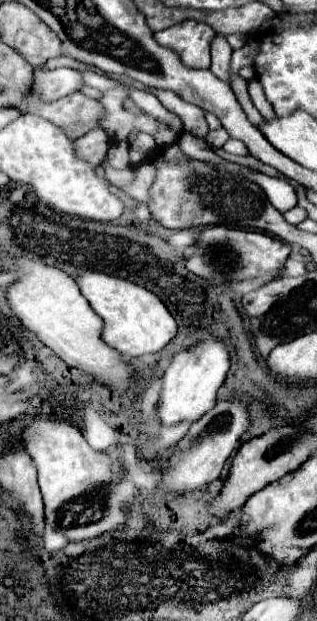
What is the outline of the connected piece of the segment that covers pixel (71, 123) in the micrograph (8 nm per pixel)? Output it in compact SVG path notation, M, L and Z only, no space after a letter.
M74 92L74 94L68 94L66 98L54 100L54 102L38 102L36 98L32 98L30 112L36 116L44 116L46 120L54 122L56 126L64 128L68 132L68 136L80 138L82 134L86 134L88 130L98 126L98 116L104 110L96 100L92 100L80 92Z

